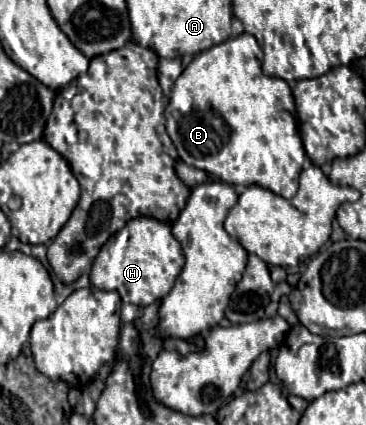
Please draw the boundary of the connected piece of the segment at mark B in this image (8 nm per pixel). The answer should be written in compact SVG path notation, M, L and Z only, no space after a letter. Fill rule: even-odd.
M241 33L239 37L231 37L225 43L195 55L175 81L169 105L165 107L167 133L187 165L203 169L225 183L245 187L261 185L285 199L293 199L305 163L305 149L295 119L295 103L291 87L283 79L263 75L257 53L261 53L257 39L249 33Z

